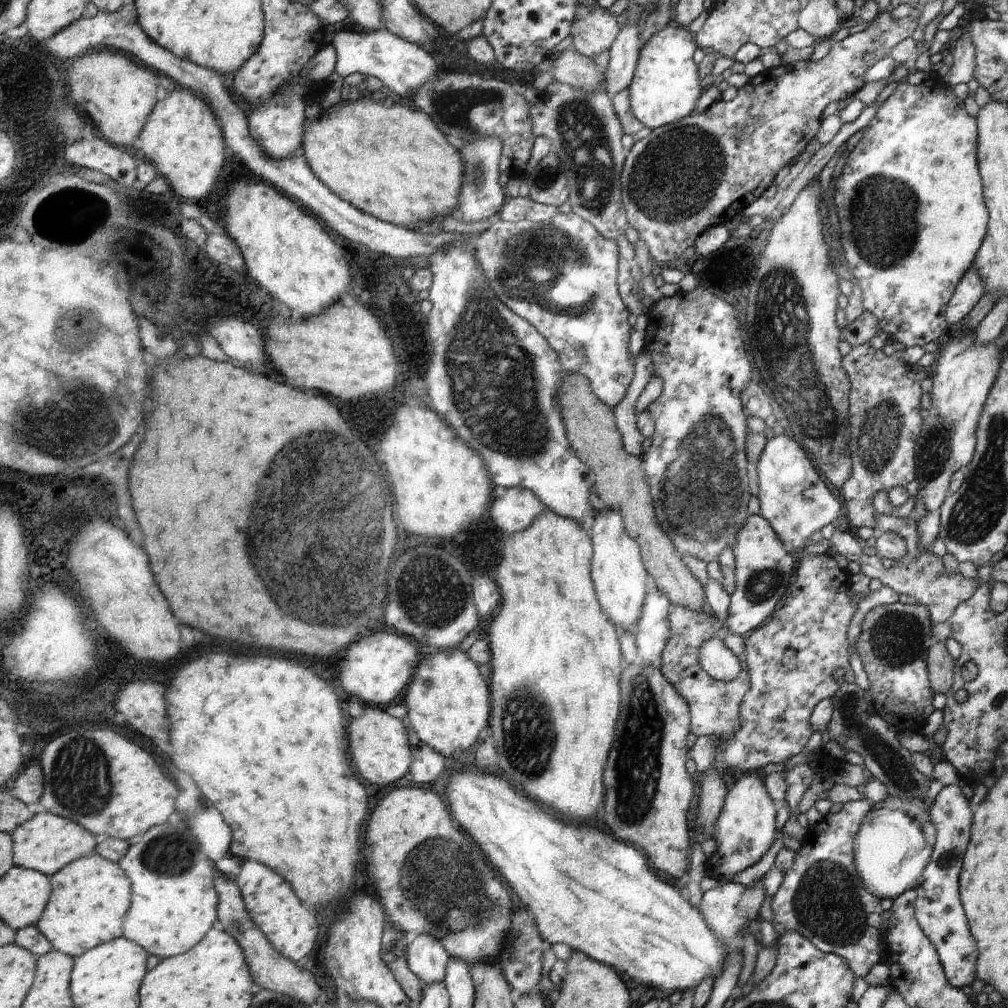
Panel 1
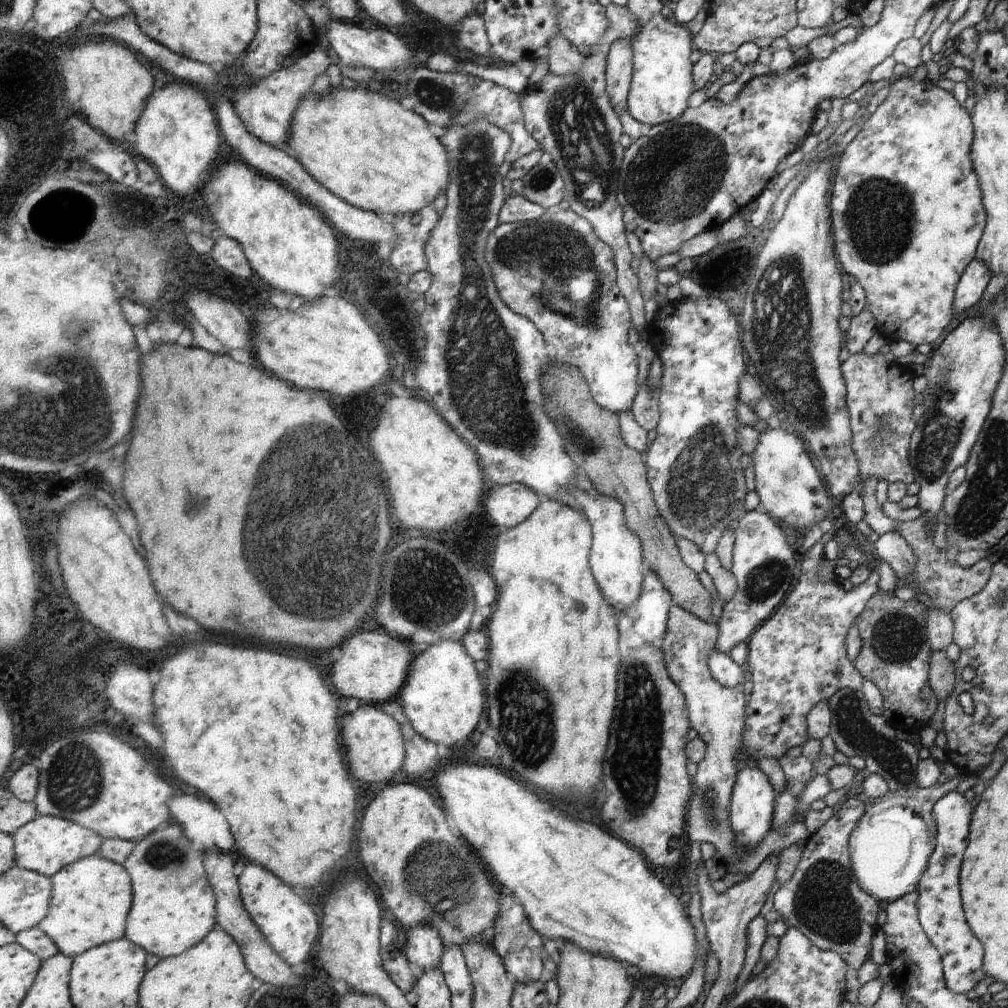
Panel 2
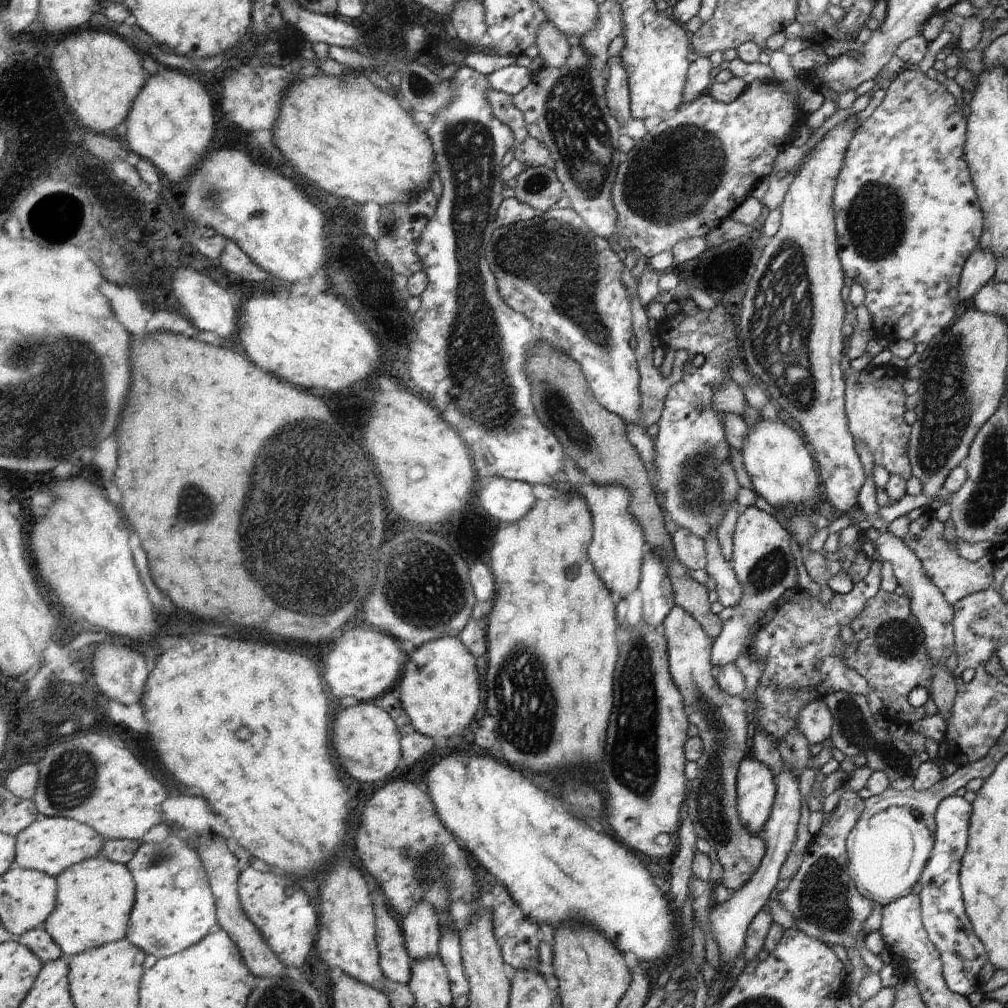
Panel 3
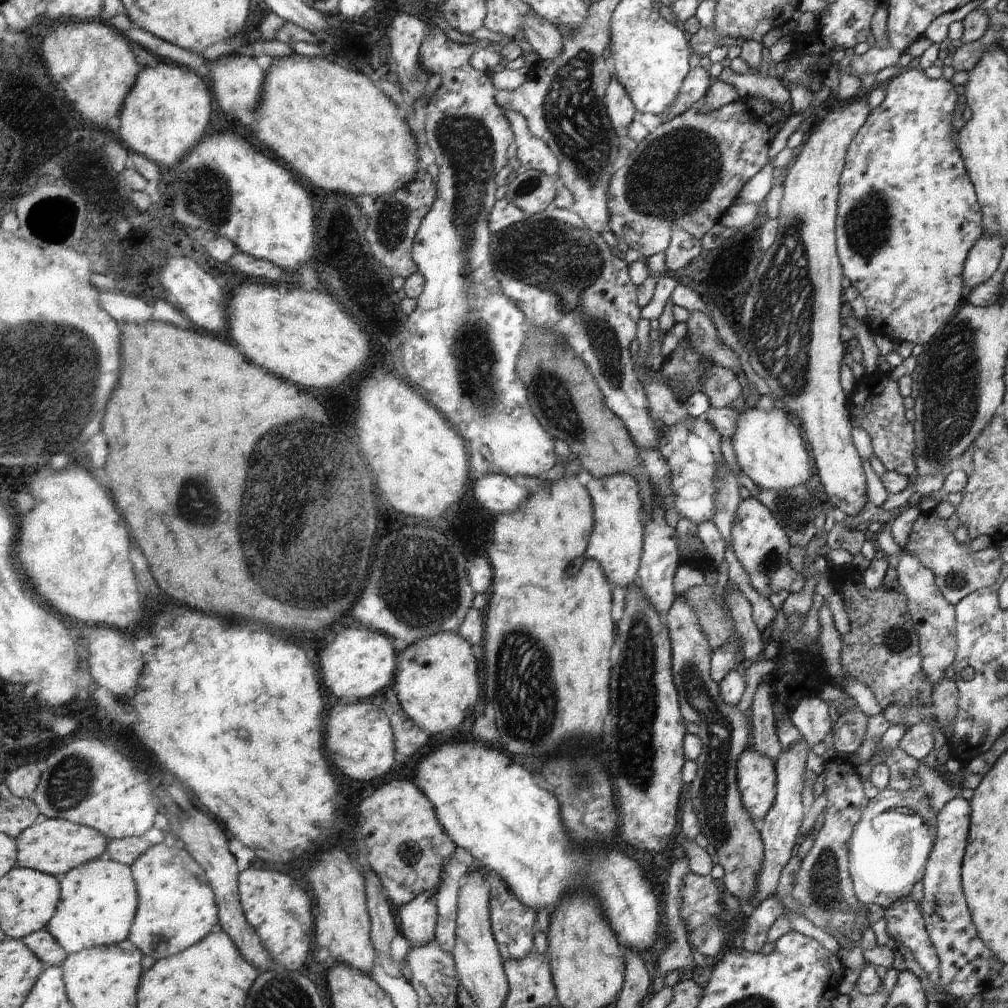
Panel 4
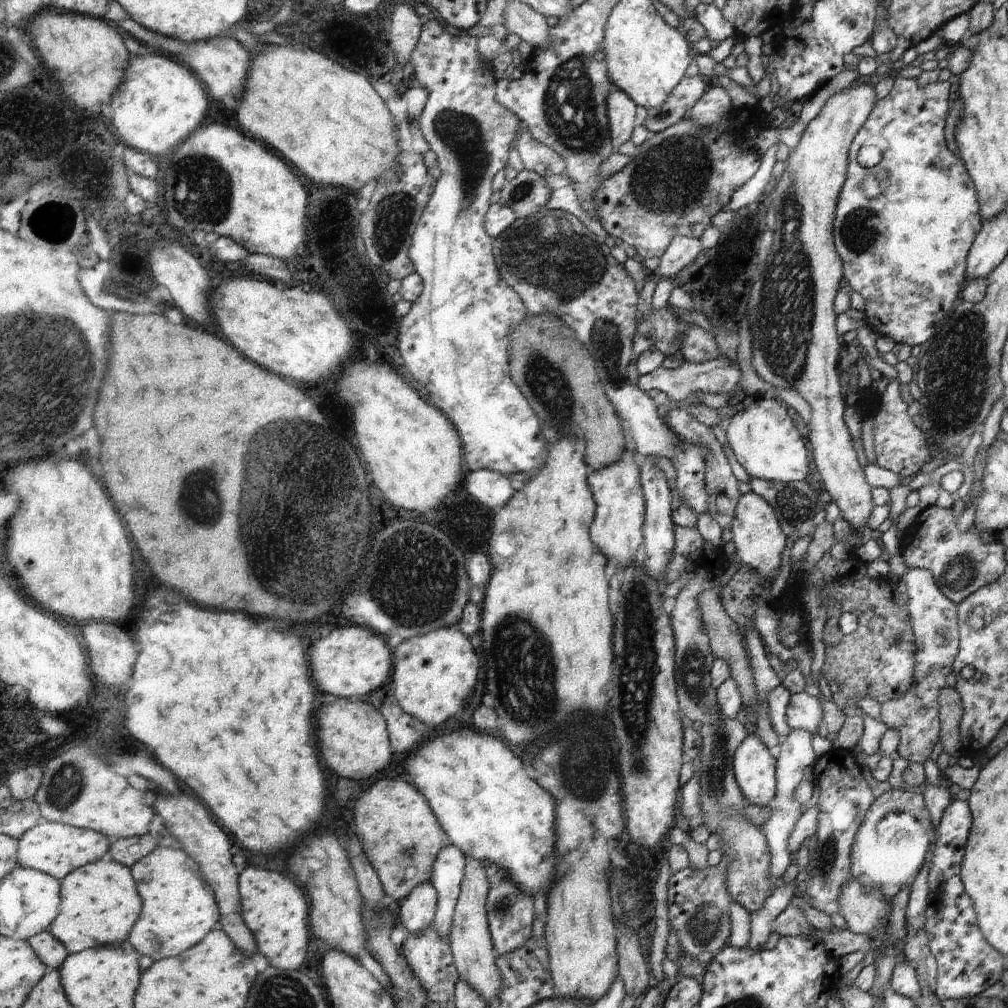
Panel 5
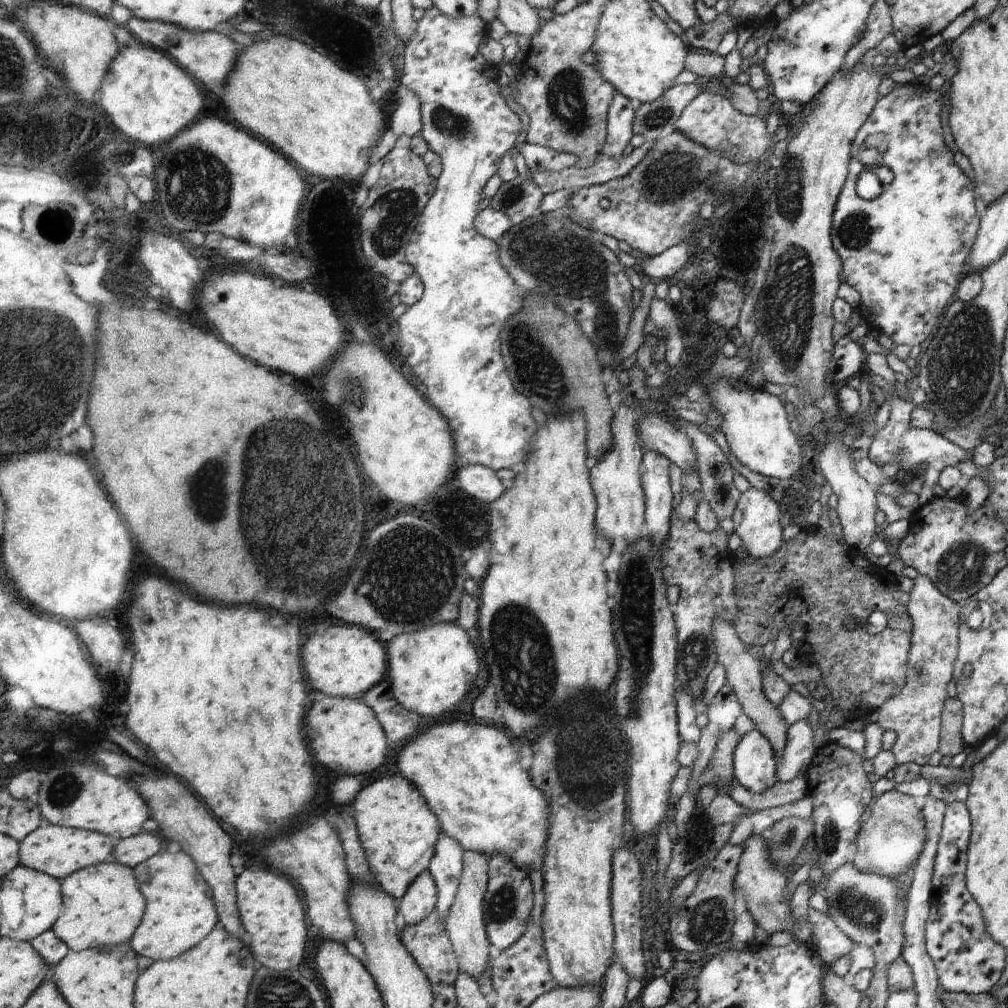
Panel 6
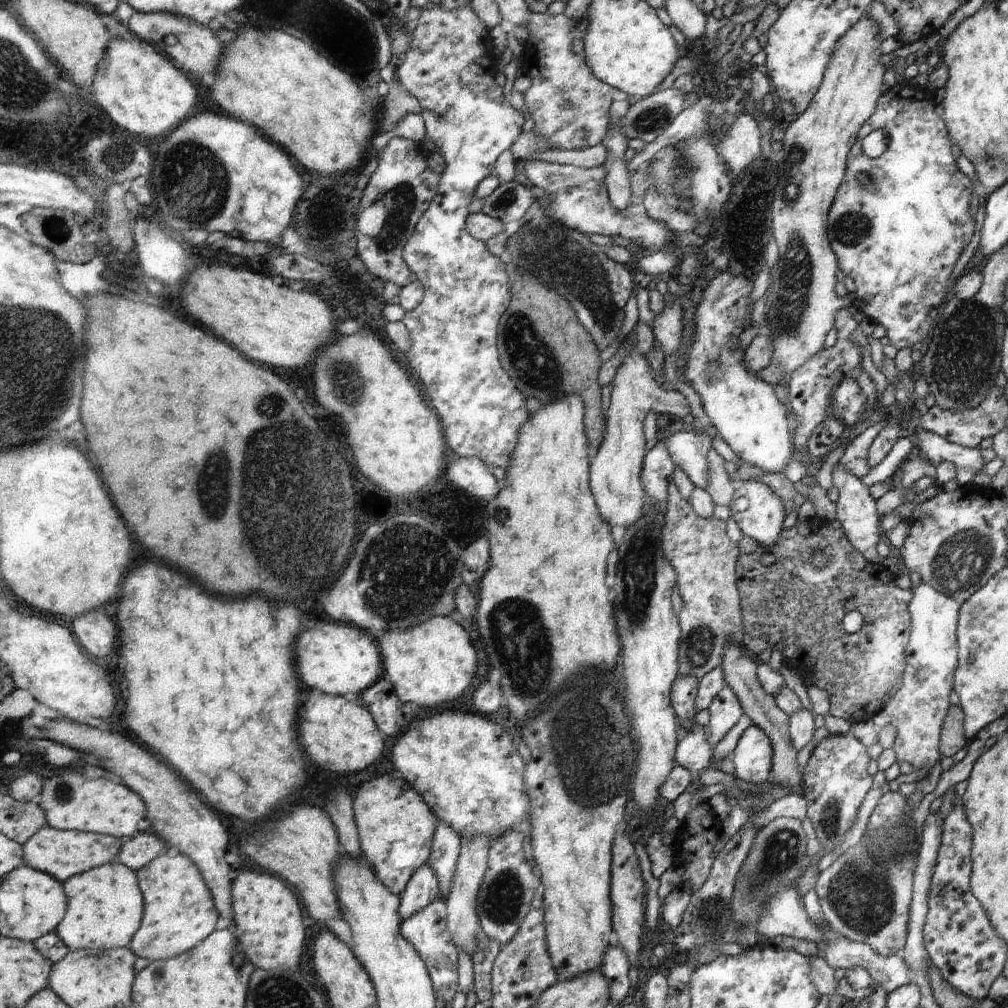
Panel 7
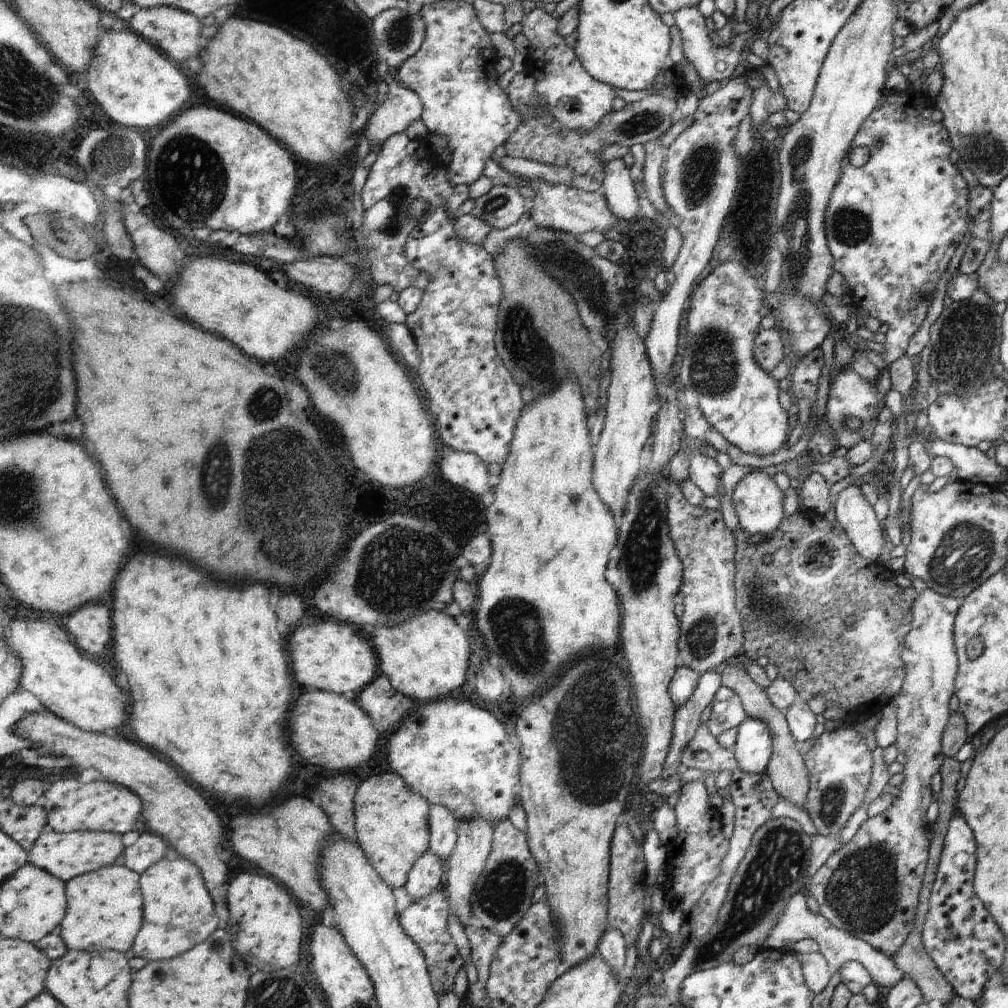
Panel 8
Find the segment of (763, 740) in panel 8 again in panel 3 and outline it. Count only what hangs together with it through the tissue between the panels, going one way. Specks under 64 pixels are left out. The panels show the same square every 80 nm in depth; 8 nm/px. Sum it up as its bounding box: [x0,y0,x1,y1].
[737,757,775,834]

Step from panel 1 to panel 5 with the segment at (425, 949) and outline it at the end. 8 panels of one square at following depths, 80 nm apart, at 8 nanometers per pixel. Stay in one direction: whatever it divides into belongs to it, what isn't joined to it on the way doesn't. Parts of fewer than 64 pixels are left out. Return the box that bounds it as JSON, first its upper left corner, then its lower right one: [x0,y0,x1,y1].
[397,881,439,933]

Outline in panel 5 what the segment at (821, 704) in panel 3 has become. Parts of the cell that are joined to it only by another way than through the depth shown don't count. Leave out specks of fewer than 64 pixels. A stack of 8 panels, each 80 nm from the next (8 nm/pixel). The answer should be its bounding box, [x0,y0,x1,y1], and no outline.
[786,691,823,736]

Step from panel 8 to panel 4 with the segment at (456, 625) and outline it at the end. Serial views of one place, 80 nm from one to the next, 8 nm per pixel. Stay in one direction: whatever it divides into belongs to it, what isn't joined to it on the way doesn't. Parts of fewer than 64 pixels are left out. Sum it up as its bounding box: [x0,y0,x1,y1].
[394,631,480,734]

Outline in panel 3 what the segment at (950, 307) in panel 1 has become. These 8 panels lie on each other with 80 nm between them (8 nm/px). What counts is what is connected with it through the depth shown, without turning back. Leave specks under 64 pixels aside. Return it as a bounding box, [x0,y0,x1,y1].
[958,245,997,302]

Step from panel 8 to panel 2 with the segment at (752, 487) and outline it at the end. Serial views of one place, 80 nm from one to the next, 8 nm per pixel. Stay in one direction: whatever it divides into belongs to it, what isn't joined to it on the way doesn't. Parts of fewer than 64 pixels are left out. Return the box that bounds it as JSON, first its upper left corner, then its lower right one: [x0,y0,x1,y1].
[716,509,799,655]

